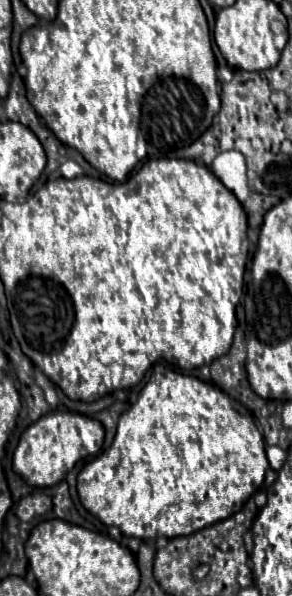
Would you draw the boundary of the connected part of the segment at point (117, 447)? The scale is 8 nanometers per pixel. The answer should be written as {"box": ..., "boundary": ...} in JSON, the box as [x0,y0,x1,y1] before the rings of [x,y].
{"box":[77,363,270,537],"boundary":[[[162,363],[152,367],[151,377],[139,399],[119,417],[117,433],[109,449],[81,469],[77,491],[83,507],[105,525],[117,525],[127,537],[183,537],[219,523],[237,513],[259,489],[270,466],[263,435],[251,413],[233,397],[197,377],[175,373]]]}

